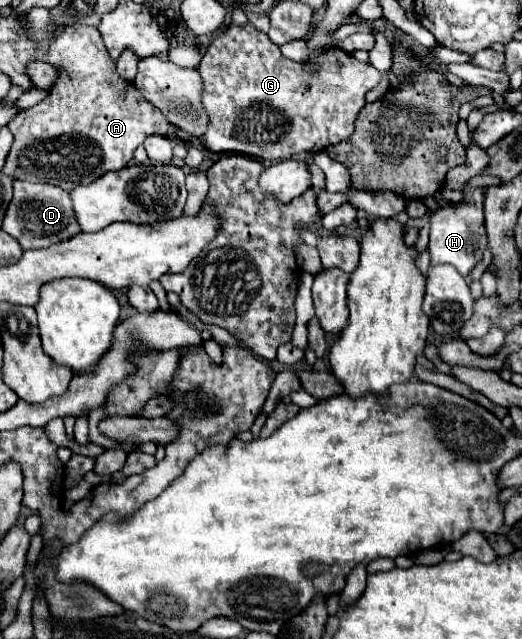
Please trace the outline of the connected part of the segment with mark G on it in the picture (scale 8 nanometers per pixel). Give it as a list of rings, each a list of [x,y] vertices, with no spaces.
[[[246,23],[246,25],[230,25],[228,31],[222,37],[216,37],[212,41],[212,45],[206,49],[206,53],[204,53],[202,61],[200,61],[198,73],[204,79],[204,97],[202,97],[202,103],[204,103],[204,109],[210,115],[210,127],[208,127],[208,133],[204,135],[206,147],[210,151],[214,151],[214,153],[242,153],[242,155],[258,157],[262,161],[272,161],[272,163],[274,161],[282,161],[282,159],[290,159],[290,157],[294,157],[298,153],[318,153],[318,151],[322,151],[328,145],[334,145],[334,143],[340,143],[342,139],[348,139],[354,133],[354,121],[356,121],[360,109],[366,105],[366,93],[380,83],[380,73],[370,63],[360,63],[350,53],[346,53],[346,51],[342,51],[342,49],[338,49],[336,46],[329,47],[324,53],[324,56],[318,58],[318,65],[312,71],[308,61],[296,63],[296,61],[284,57],[282,51],[280,51],[280,47],[276,43],[272,43],[268,39],[268,35],[262,33],[262,31],[258,31],[252,23]]]

